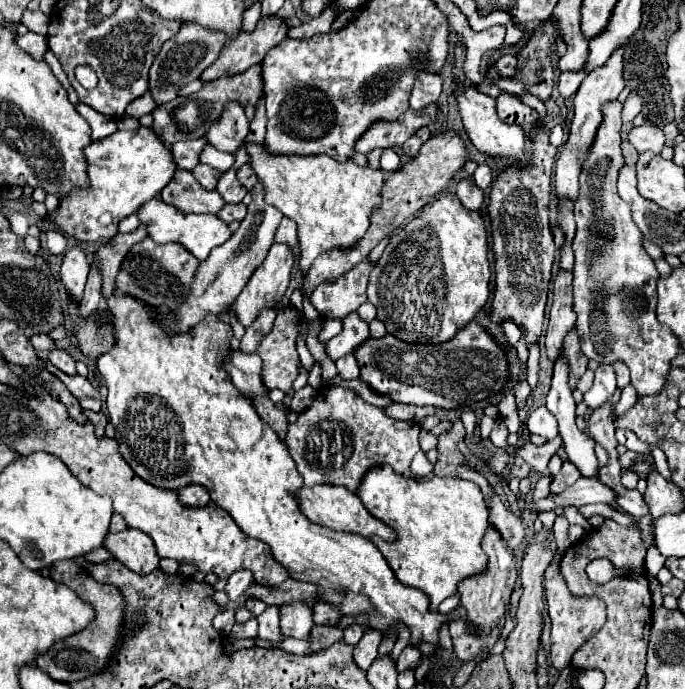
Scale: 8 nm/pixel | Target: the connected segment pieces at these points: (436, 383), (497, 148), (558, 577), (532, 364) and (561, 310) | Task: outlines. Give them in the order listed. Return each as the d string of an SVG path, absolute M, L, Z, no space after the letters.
M475 321L467 323L465 329L459 329L457 335L445 343L437 345L415 345L405 343L393 335L385 335L381 339L369 337L361 347L353 351L357 365L359 365L359 379L367 383L375 393L389 397L395 403L409 403L409 405L433 405L441 409L457 409L469 407L473 403L485 401L487 397L499 393L507 379L509 379L509 363L507 353L493 341L493 337L481 329Z
M461 87L457 91L453 91L455 97L455 109L461 117L463 129L469 137L469 141L483 153L487 155L501 155L507 157L511 161L521 161L523 159L523 145L527 141L527 133L519 127L519 125L509 125L503 123L497 117L497 109L495 109L495 99L489 95L483 95L481 91L477 91L475 87Z
M549 533L549 543L553 549L553 555L557 555L549 567L545 569L545 577L543 577L543 587L545 587L545 601L547 601L547 611L551 617L551 661L555 669L563 669L569 661L571 655L575 653L575 649L587 641L589 637L593 637L603 625L605 625L605 603L599 597L577 597L567 589L567 583L559 571L559 563L561 563L561 555L555 547L555 537L553 533Z
M535 343L529 349L529 359L527 359L527 383L531 391L537 387L537 373L539 373L539 343Z
M561 271L555 279L553 303L549 311L549 327L545 333L545 351L551 363L557 361L563 337L575 327L575 317L571 309L571 279L573 275L569 271Z

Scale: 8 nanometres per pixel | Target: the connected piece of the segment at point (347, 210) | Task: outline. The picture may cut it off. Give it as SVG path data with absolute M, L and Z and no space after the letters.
M247 143L245 149L251 169L265 185L265 201L297 223L297 239L301 247L299 265L303 273L309 271L311 261L319 253L329 249L347 249L365 235L369 213L379 205L379 191L385 181L381 169L365 169L351 161L339 163L325 155L275 155L257 143Z

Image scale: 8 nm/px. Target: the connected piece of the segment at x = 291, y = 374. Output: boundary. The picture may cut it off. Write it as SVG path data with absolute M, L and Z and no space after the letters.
M281 307L277 309L277 317L273 321L273 329L261 339L257 347L257 355L263 359L263 371L261 371L261 381L267 389L281 389L283 393L291 391L293 379L299 375L299 357L295 349L295 339L299 333L307 337L307 319L295 309L295 307Z

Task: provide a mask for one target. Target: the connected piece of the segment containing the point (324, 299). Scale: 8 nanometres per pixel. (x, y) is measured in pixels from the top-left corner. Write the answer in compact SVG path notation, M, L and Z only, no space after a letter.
M365 259L335 283L319 285L311 293L311 303L319 311L319 315L329 319L343 319L345 315L357 311L357 307L367 301L365 291L371 267L373 263Z

